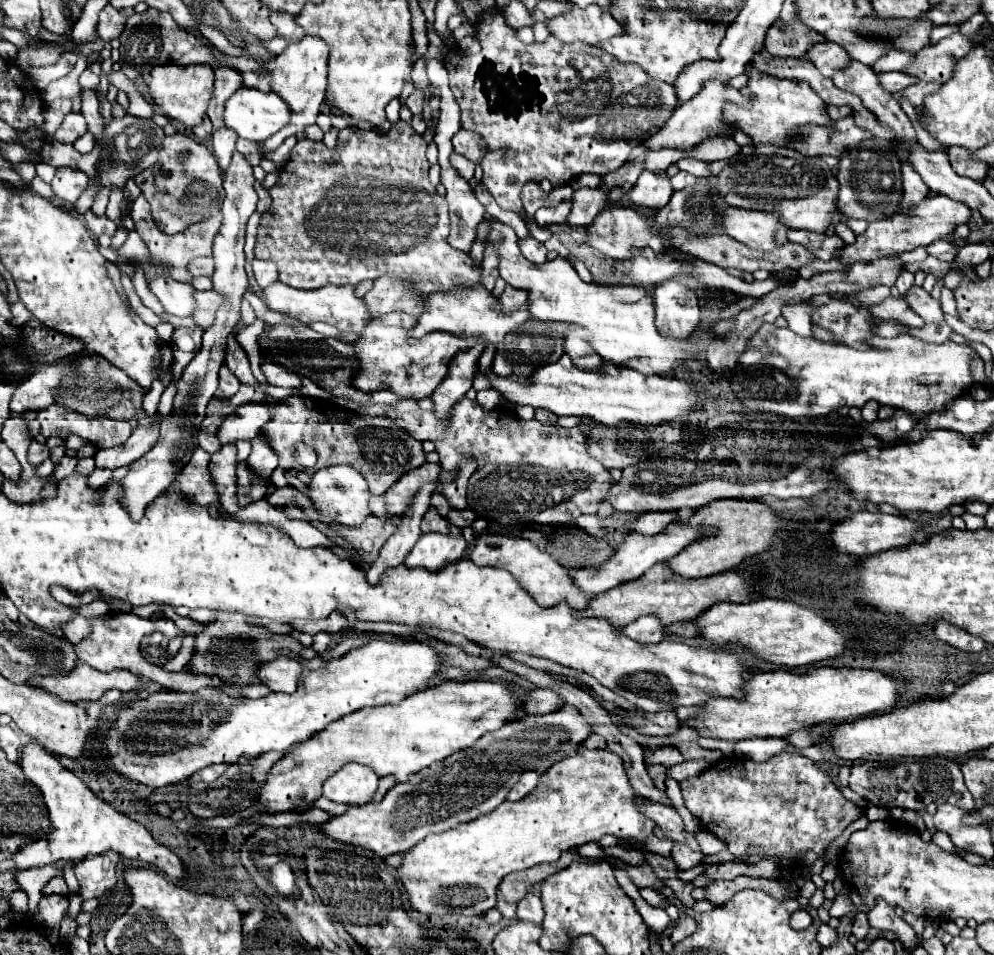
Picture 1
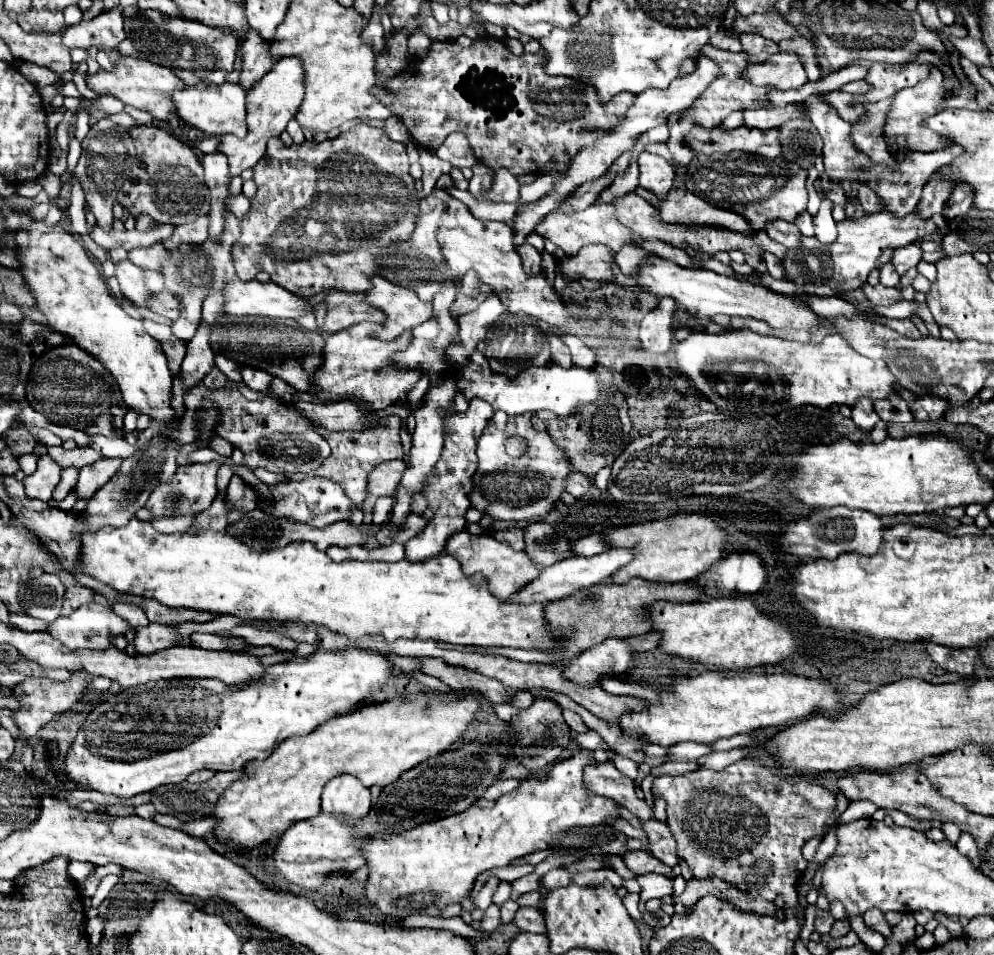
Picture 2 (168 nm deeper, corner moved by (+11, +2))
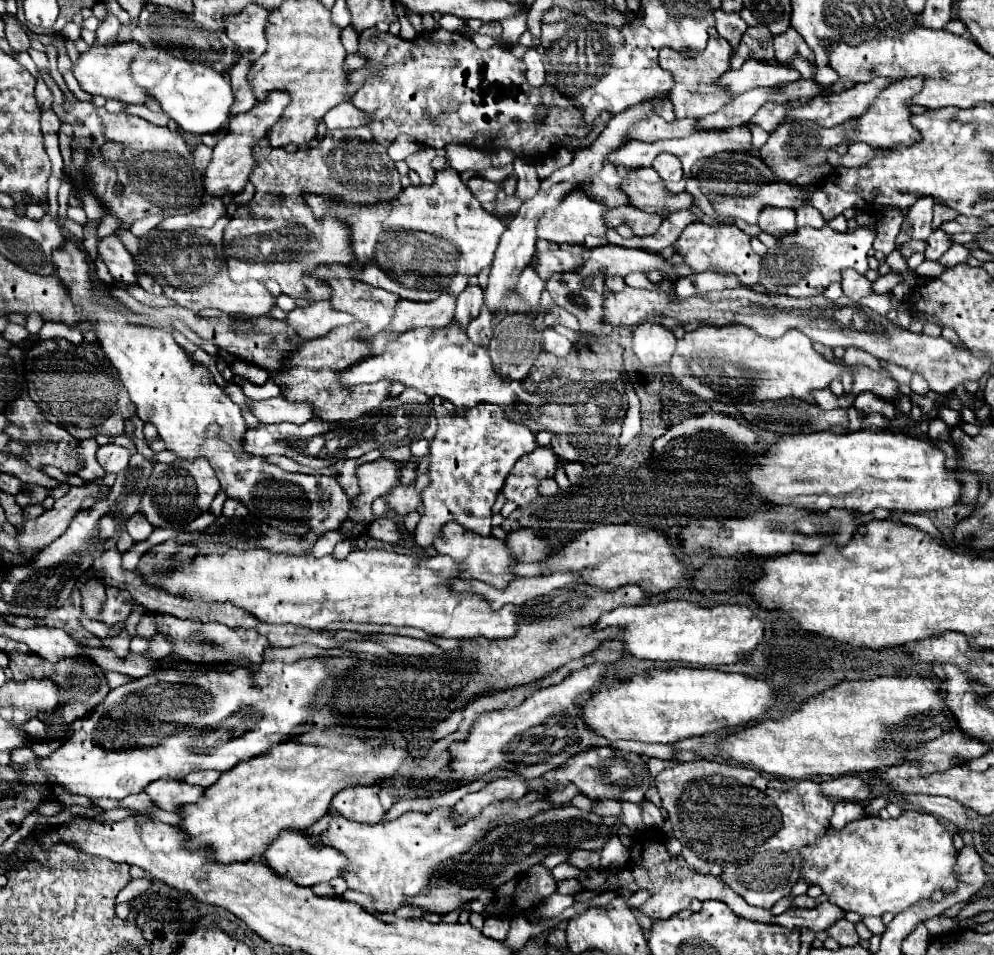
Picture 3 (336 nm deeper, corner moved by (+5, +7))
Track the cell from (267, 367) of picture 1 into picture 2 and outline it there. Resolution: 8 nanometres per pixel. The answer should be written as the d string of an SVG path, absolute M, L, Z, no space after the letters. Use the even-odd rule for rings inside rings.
M247 365L241 369L241 377L243 377L243 383L253 391L265 391L267 385L271 383L271 379L273 379L267 371L253 369L253 367L247 367Z

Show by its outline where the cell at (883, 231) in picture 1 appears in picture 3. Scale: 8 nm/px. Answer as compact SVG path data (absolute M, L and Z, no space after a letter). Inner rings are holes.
M829 224L823 228L799 228L795 236L783 236L779 242L765 252L763 256L763 276L761 284L779 294L787 296L815 296L821 294L833 282L841 282L841 272L845 268L853 268L859 274L869 270L867 254L877 236L877 224L873 226L857 226L847 232L837 232Z

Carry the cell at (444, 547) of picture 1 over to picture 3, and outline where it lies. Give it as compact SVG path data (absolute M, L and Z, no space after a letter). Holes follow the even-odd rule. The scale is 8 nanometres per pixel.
M439 404L439 406L435 406L435 418L437 418L439 428L437 428L435 438L431 440L431 446L429 446L429 452L431 452L429 460L431 462L429 462L429 472L427 472L431 482L421 492L425 514L421 516L421 520L415 528L415 542L421 548L433 546L433 540L441 534L441 528L451 520L461 524L463 528L467 528L471 532L477 532L481 536L489 536L491 534L491 506L493 506L493 502L503 486L507 472L513 468L517 458L533 452L539 446L535 432L531 432L523 424L507 420L503 416L503 410L495 404L477 404L475 408L469 408L461 414L447 408L445 404Z

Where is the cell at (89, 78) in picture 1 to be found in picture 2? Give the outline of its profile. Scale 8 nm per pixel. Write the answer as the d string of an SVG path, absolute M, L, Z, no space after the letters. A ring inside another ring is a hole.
M119 57L113 67L107 69L99 69L95 75L85 77L87 87L91 91L95 91L95 95L111 95L121 99L125 105L131 105L135 109L147 111L151 113L155 119L165 121L169 119L169 115L177 115L173 101L171 101L171 93L175 87L185 87L185 83L181 79L177 79L173 75L171 69L155 65L151 61L143 61L143 59L135 59L135 57Z

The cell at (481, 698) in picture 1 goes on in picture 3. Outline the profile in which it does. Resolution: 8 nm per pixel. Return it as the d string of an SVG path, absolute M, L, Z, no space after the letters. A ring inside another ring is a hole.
M329 726L324 730L312 729L307 734L293 736L291 740L275 746L263 756L255 756L251 760L245 760L243 764L237 764L235 768L231 768L231 772L223 772L221 778L211 788L207 788L199 804L187 804L187 808L183 808L183 824L179 828L189 836L191 848L209 846L213 858L217 858L219 862L229 864L251 860L253 856L261 856L283 828L305 830L313 826L321 816L329 812L329 802L335 792L355 784L377 786L383 780L391 778L407 758L409 738L393 730L391 738L385 744L375 746L373 740L361 740L357 736L349 735L343 731L343 726Z

